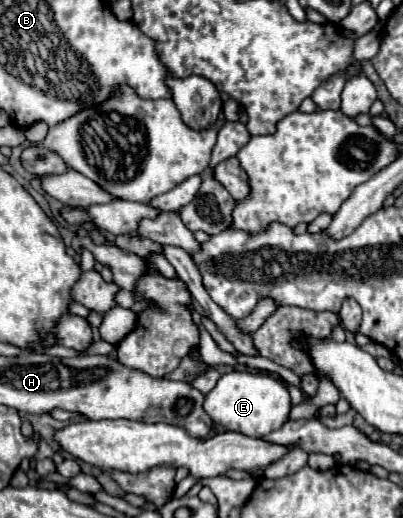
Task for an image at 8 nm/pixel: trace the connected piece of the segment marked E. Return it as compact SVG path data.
M232 371L220 377L216 387L206 395L204 407L212 421L222 425L224 429L242 431L250 437L264 437L288 421L292 403L288 389L280 381L272 377Z

